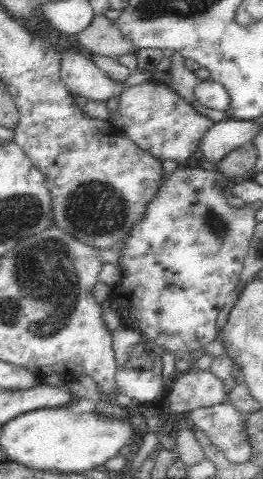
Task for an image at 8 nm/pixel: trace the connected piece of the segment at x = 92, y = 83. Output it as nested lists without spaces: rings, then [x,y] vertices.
[[[77,46],[65,49],[60,56],[60,74],[65,89],[71,96],[84,97],[86,102],[107,103],[111,98],[119,99],[124,89],[139,85],[151,77],[147,71],[132,71],[125,84],[121,84],[95,66],[87,51]]]

